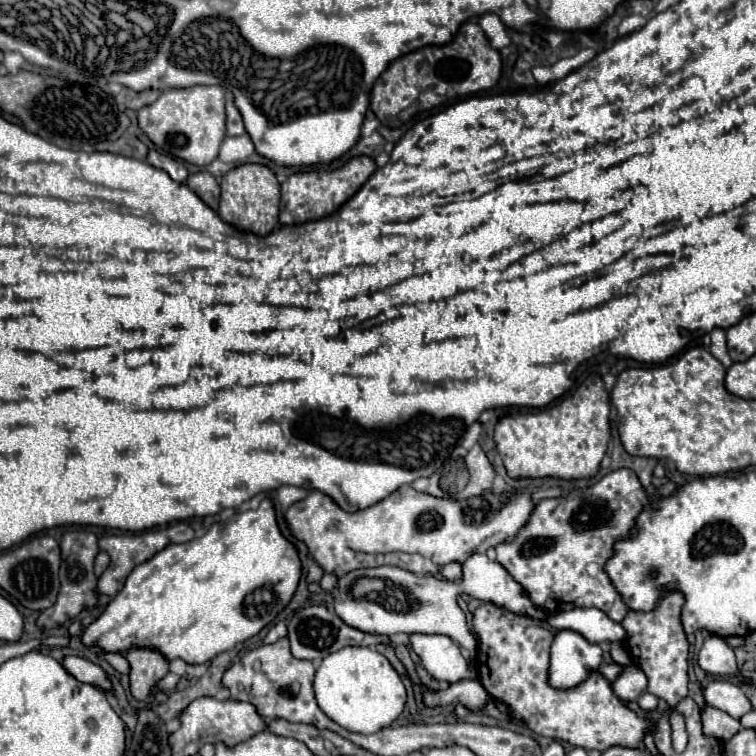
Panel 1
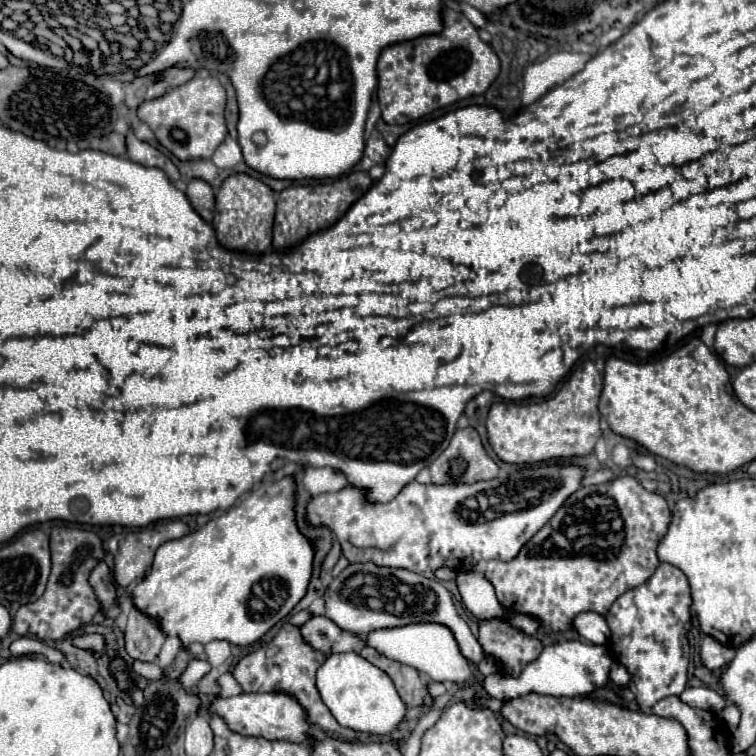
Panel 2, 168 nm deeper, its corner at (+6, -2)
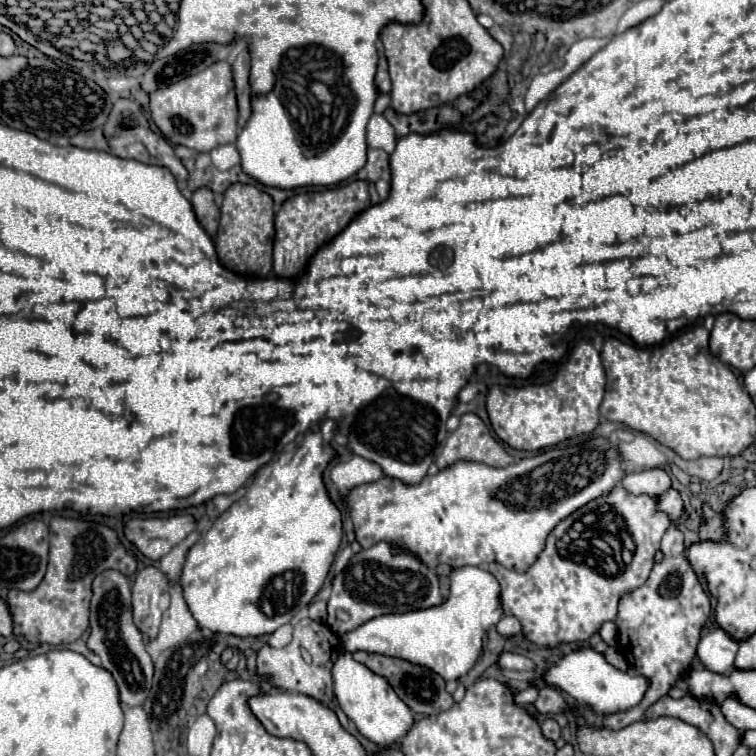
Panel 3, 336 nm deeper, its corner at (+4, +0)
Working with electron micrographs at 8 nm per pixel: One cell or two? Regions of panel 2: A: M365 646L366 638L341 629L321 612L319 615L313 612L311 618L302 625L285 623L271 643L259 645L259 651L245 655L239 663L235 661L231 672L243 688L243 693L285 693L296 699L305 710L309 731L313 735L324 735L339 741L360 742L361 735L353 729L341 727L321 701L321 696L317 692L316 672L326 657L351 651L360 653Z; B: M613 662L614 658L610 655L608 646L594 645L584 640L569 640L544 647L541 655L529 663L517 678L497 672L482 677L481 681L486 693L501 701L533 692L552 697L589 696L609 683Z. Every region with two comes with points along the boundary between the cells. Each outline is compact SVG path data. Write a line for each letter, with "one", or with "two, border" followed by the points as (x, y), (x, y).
A: two, border (298, 626), (300, 637), (315, 650), (326, 656)
B: one

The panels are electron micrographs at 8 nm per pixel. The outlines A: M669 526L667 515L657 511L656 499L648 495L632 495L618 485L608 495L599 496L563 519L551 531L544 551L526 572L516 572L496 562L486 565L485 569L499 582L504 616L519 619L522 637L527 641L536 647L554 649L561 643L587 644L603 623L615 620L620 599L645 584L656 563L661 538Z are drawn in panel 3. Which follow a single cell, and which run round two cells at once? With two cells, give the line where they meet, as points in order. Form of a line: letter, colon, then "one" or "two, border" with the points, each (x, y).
A: one

